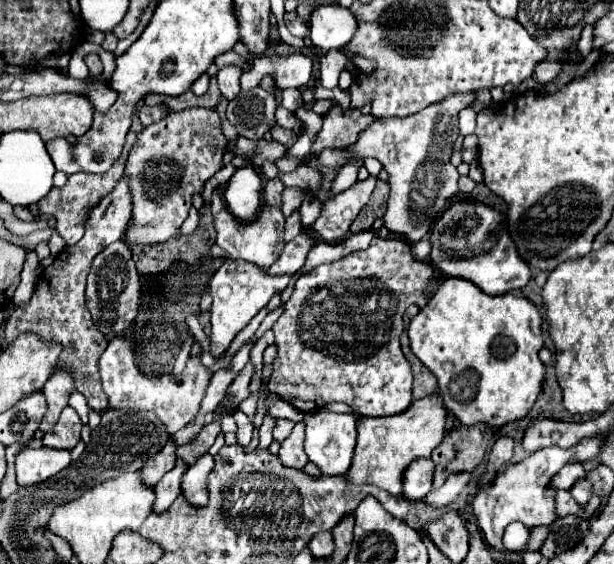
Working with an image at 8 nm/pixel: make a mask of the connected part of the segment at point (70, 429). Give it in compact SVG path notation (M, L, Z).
M65 407L55 431L49 431L43 435L43 445L51 449L67 449L71 451L79 443L81 433L81 419L73 407Z

